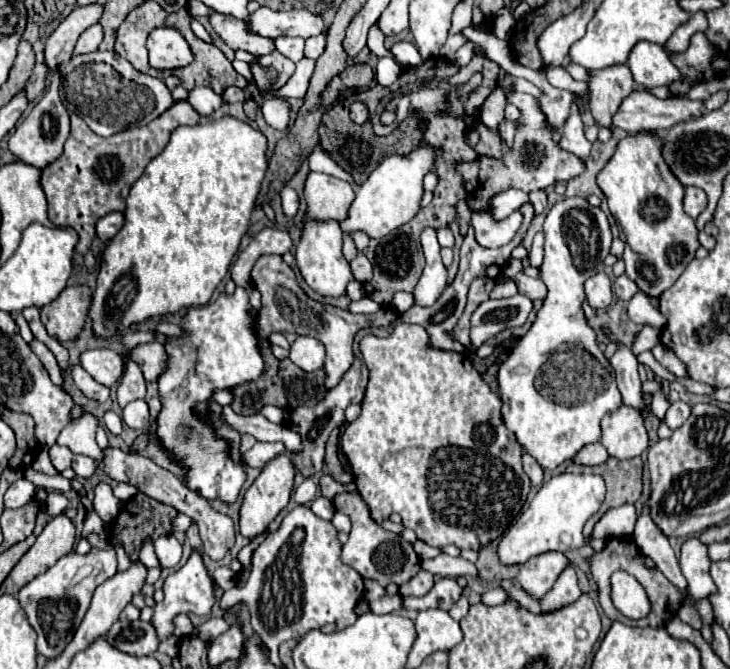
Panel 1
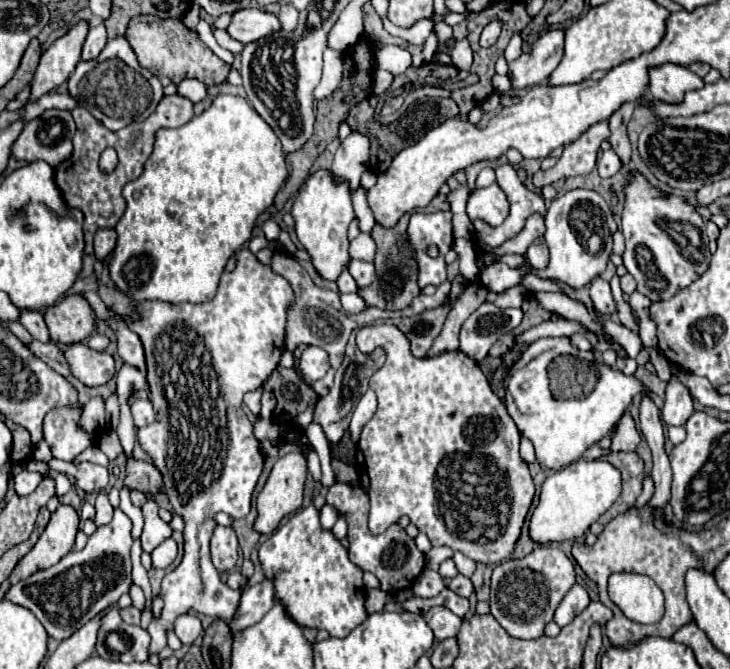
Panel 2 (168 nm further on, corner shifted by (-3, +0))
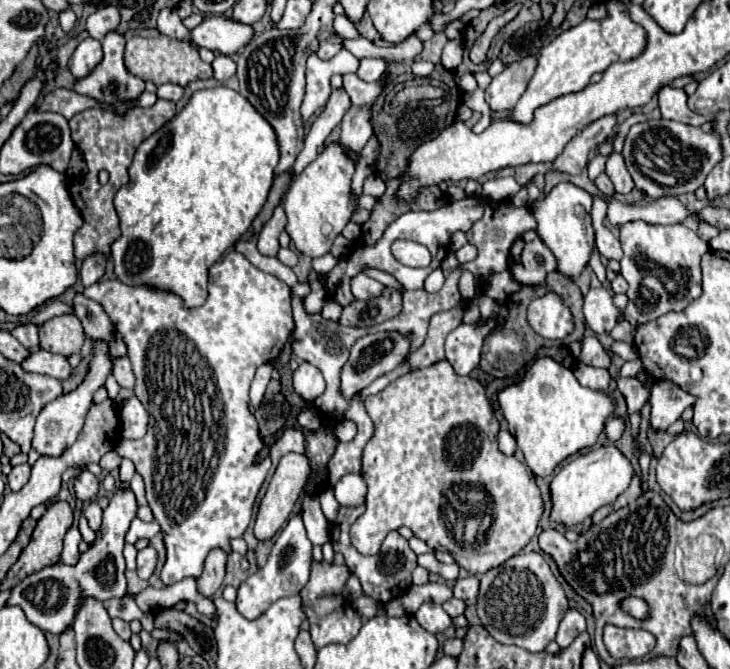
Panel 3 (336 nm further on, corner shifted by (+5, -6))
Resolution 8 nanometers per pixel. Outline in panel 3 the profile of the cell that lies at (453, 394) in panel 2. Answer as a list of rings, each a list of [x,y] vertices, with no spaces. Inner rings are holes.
[[[442,360],[422,370],[410,370],[376,396],[368,396],[366,412],[376,428],[362,456],[362,478],[368,484],[366,512],[350,528],[352,544],[360,554],[376,554],[388,532],[408,526],[432,550],[450,552],[460,568],[482,576],[518,554],[532,540],[544,512],[540,488],[526,464],[498,450],[496,434],[500,424],[478,380],[458,376]]]

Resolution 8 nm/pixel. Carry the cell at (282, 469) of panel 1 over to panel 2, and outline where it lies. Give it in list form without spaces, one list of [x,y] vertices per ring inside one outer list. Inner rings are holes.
[[[290,452],[290,454],[286,454],[286,456],[276,460],[276,464],[274,464],[274,468],[272,468],[264,488],[262,488],[262,492],[256,498],[256,510],[258,510],[258,516],[254,520],[254,530],[256,532],[272,534],[286,514],[292,514],[292,512],[296,512],[300,508],[302,496],[304,496],[306,472],[308,472],[306,458],[300,452]]]

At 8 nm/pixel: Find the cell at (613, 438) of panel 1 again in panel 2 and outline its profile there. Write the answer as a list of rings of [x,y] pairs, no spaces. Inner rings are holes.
[[[624,412],[624,416],[618,420],[614,438],[612,438],[612,452],[634,452],[640,444],[640,432],[636,428],[636,422],[630,412]]]

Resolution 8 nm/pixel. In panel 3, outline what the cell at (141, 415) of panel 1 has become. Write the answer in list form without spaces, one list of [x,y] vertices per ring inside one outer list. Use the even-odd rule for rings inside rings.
[[[132,396],[122,408],[120,408],[120,430],[122,430],[122,438],[142,438],[146,434],[148,428],[148,412],[144,410],[144,406],[140,404],[140,400],[136,396]]]

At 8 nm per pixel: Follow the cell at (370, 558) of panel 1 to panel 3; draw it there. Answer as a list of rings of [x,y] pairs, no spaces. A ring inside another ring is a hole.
[[[356,506],[356,508],[340,508],[338,518],[332,522],[332,546],[334,552],[340,552],[344,556],[344,562],[348,566],[348,570],[358,576],[362,590],[366,596],[374,598],[378,604],[386,604],[392,598],[400,594],[404,594],[410,584],[412,584],[412,570],[416,568],[416,554],[410,550],[408,540],[402,538],[398,532],[390,532],[388,538],[384,540],[382,548],[380,548],[380,556],[362,556],[356,548],[352,548],[350,542],[350,526],[354,524],[354,520],[364,512],[364,506]]]

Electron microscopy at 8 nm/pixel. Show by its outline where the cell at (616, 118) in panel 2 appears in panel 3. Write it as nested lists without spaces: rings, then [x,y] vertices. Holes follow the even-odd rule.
[[[610,154],[608,162],[606,162],[606,174],[614,184],[614,190],[618,194],[628,194],[632,192],[634,184],[632,184],[632,176],[628,174],[626,166],[624,166],[624,158],[622,154]]]

